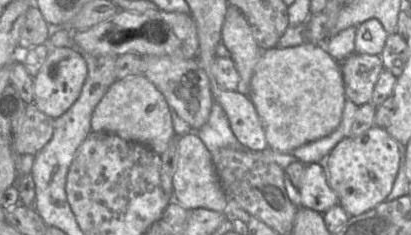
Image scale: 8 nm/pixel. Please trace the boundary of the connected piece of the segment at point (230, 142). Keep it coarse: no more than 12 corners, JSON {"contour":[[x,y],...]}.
{"contour":[[213,102],[195,132],[210,153],[250,151],[237,140],[224,109]]}

